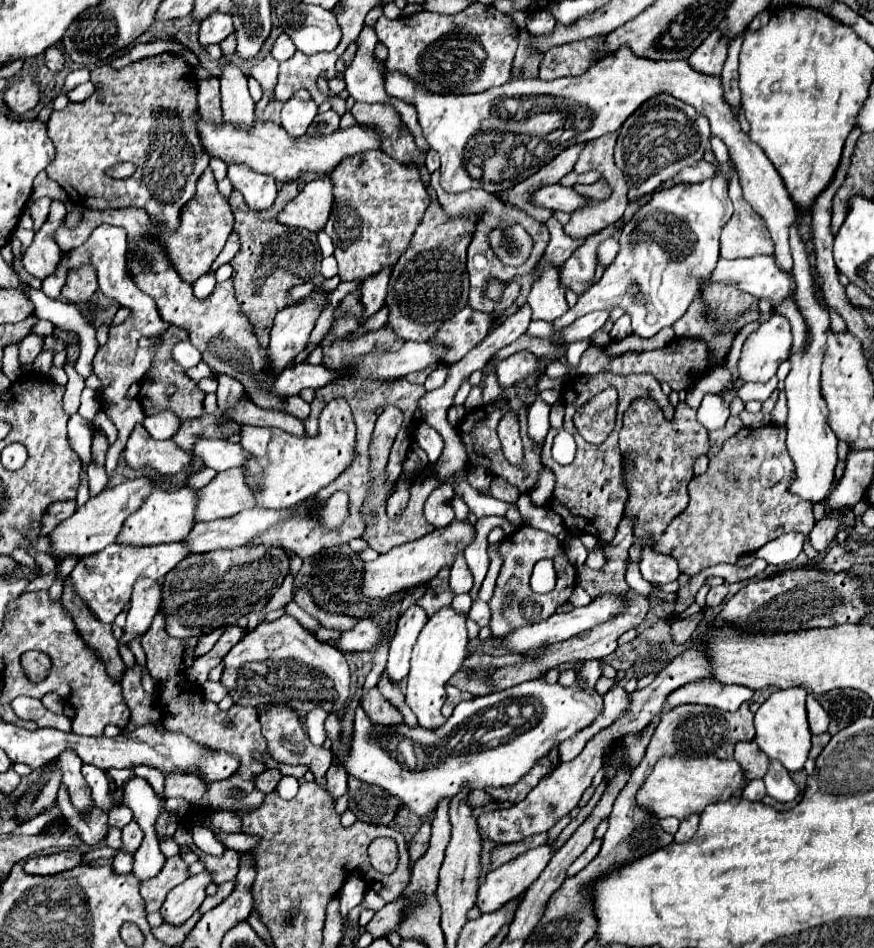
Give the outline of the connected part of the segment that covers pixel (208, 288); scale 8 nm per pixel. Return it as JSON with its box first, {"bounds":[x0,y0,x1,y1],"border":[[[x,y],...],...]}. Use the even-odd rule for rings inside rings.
{"bounds":[193,272,215,298],"border":[[[207,272],[193,282],[193,294],[197,294],[197,298],[205,298],[213,292],[213,286],[215,286],[215,274]]]}

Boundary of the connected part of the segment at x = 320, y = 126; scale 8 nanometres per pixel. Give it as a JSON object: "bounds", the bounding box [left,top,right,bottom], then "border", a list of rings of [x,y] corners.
{"bounds":[307,110,341,134],"border":[[[327,110],[325,114],[319,114],[313,120],[307,134],[331,134],[333,130],[339,128],[339,120],[341,120],[341,116],[335,110]]]}

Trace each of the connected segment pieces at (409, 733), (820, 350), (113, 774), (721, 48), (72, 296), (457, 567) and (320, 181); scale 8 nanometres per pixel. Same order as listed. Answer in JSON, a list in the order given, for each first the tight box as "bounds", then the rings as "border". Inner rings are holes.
[{"bounds":[343,680,603,816],"border":[[[539,680],[523,682],[507,690],[499,690],[487,696],[461,702],[447,718],[447,722],[435,730],[423,730],[423,728],[413,730],[403,724],[397,728],[375,726],[369,722],[363,708],[357,706],[353,744],[343,766],[347,774],[355,776],[357,780],[379,786],[381,790],[399,798],[413,814],[429,816],[443,798],[459,794],[463,786],[475,790],[475,788],[503,788],[517,784],[545,754],[551,752],[553,746],[579,734],[583,728],[593,724],[601,712],[603,712],[603,700],[595,690],[583,690],[579,686],[565,688],[561,684],[545,684]],[[511,704],[517,704],[521,708],[519,718],[507,716],[507,706]]]},{"bounds":[785,222,837,502],"border":[[[797,222],[789,228],[789,242],[791,242],[791,254],[793,254],[793,280],[795,280],[795,292],[793,300],[805,318],[807,324],[807,344],[803,346],[801,352],[793,354],[789,358],[791,362],[791,372],[785,378],[785,394],[787,394],[787,406],[789,406],[789,416],[787,416],[787,452],[795,462],[797,468],[797,478],[791,484],[791,492],[799,494],[801,498],[809,502],[821,502],[833,482],[833,472],[837,466],[837,436],[833,434],[827,416],[827,404],[821,396],[821,364],[827,348],[827,334],[831,326],[831,316],[829,308],[819,302],[817,298],[817,286],[815,278],[811,272],[809,264],[809,250],[807,244],[803,242]]]},{"bounds":[105,770,133,802],"border":[[[109,770],[105,774],[111,782],[111,792],[115,796],[115,802],[119,802],[121,800],[121,786],[123,786],[125,780],[129,780],[133,776],[133,772],[131,770]]]},{"bounds":[689,30,727,76],"border":[[[713,30],[707,40],[689,56],[689,64],[693,70],[703,74],[719,76],[723,70],[723,62],[727,58],[727,38],[721,30]]]},{"bounds":[61,266,97,304],"border":[[[81,266],[67,272],[67,282],[63,286],[61,298],[71,304],[85,304],[97,292],[97,274],[91,266]]]},{"bounds":[449,554,474,594],"border":[[[463,554],[457,556],[451,567],[449,584],[455,594],[469,593],[473,587],[474,578]]]},{"bounds":[279,174,335,232],"border":[[[329,174],[317,176],[315,180],[307,182],[301,192],[285,206],[285,210],[279,214],[279,222],[319,232],[331,216],[335,200],[333,190],[335,184]]]}]

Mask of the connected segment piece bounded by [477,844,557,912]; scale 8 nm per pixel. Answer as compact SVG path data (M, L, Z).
M543 844L489 872L483 878L477 894L477 906L481 908L481 912L493 912L511 898L523 894L539 878L541 870L545 870L549 858L553 858L555 852L557 850L551 844Z

